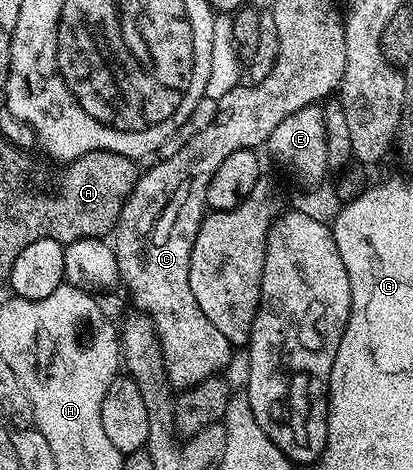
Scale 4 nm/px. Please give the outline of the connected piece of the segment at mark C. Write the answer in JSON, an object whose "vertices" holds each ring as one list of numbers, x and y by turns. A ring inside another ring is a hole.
{"vertices":[[210,140,195,141,195,147,186,147,187,155,173,153,173,157,159,159,151,171,151,175,144,174,141,182,135,187,127,199,127,206,121,209,121,217,117,228,119,243,117,254,119,256,119,278,127,279,128,291,135,295,135,301,140,312,149,313,155,334,158,335,159,344,166,364,167,380,176,388,182,389,192,383,205,381,209,375,218,375,223,366,231,359,233,348,224,341,221,333,199,311,199,306,189,289,189,257,191,256,191,240,197,237,199,220,208,210,207,188,203,186,203,179,211,179,211,163,219,162,215,150,211,148]]}

